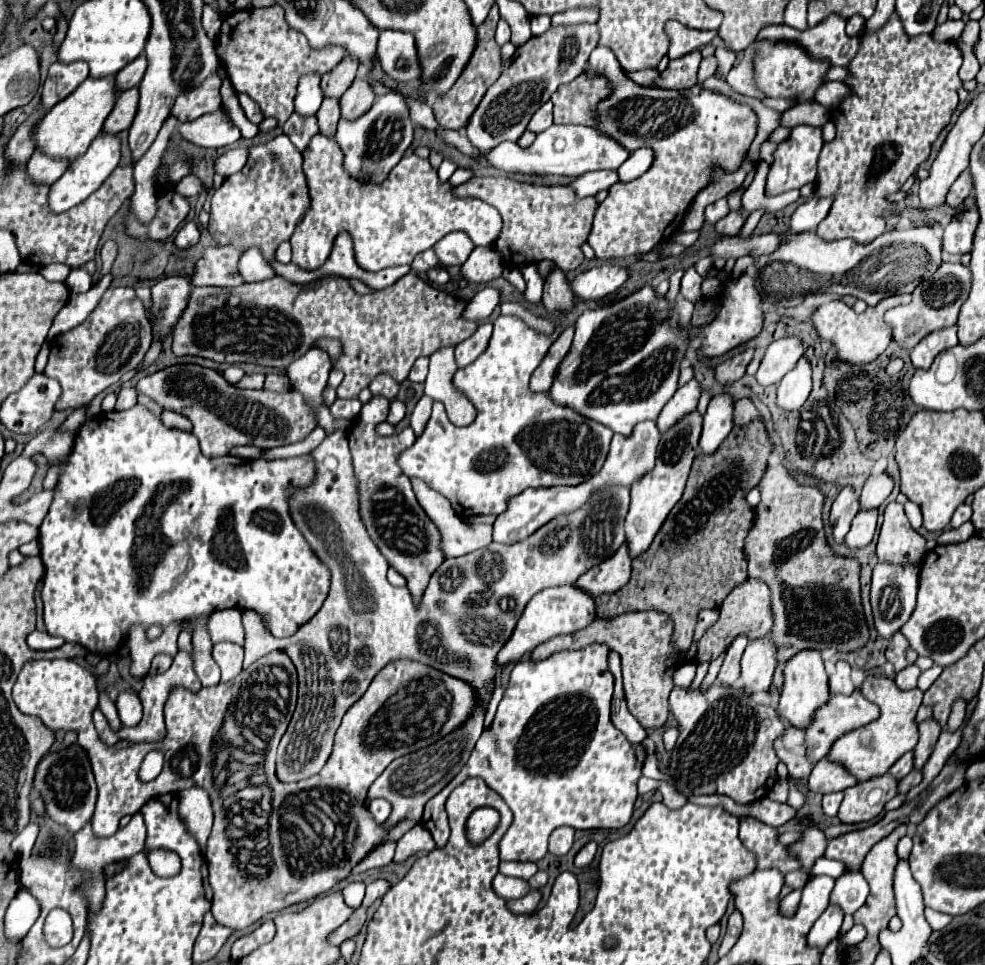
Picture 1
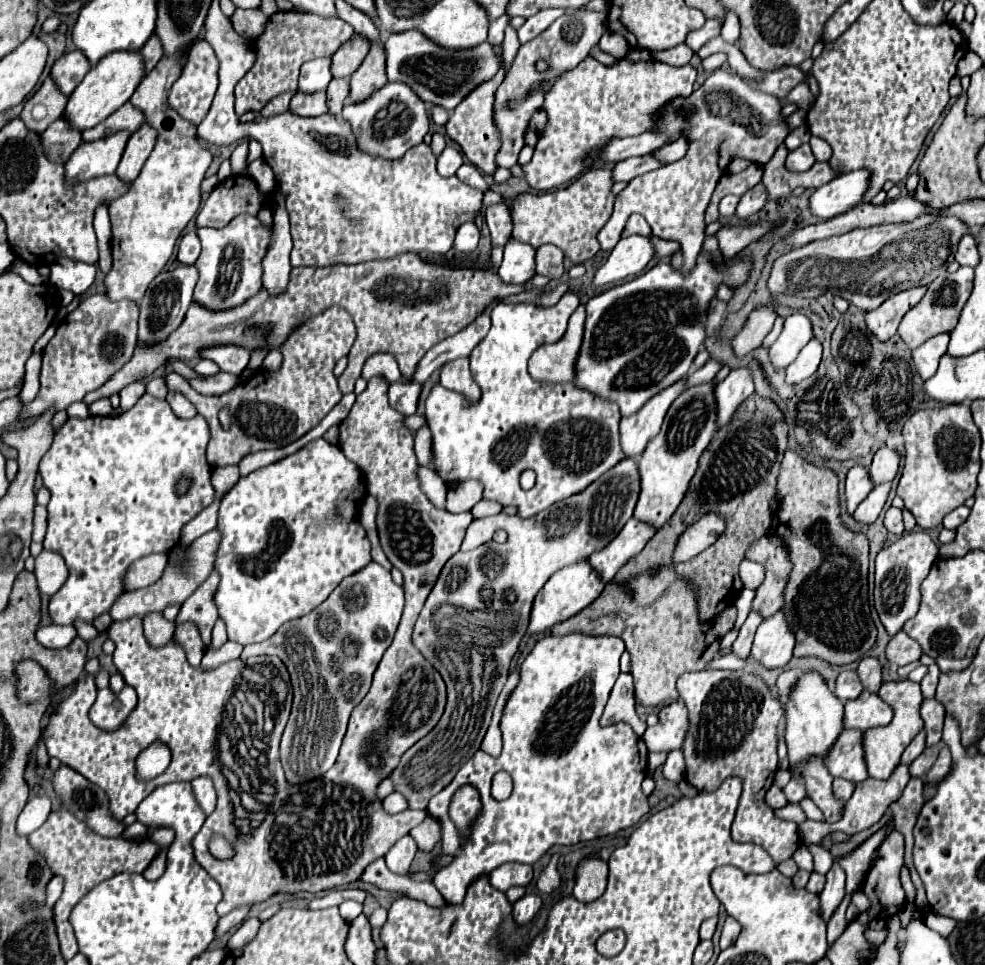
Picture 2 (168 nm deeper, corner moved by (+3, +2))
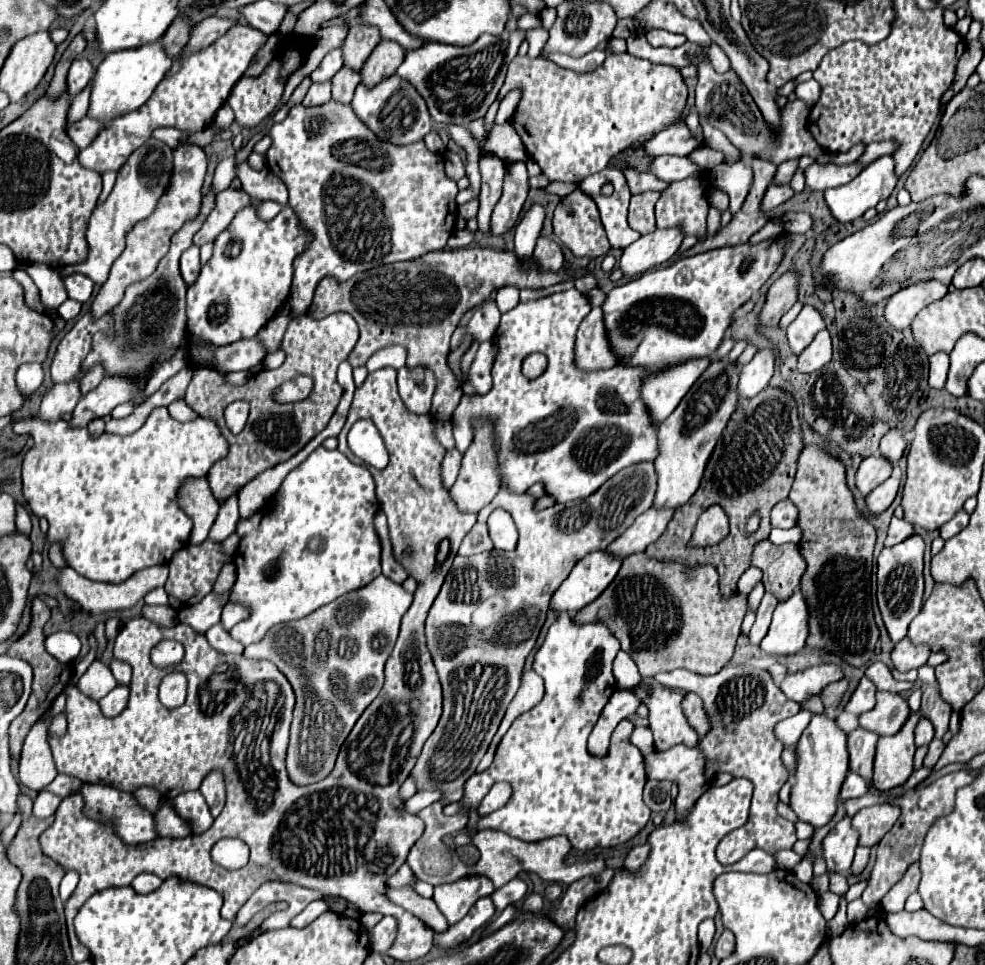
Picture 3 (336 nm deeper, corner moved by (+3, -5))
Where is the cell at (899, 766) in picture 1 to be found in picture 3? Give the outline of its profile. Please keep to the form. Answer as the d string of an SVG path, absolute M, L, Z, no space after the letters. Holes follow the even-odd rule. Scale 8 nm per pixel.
M919 717L919 723L915 727L915 745L917 747L927 745L927 743L931 743L931 739L933 739L933 725L929 723L929 719Z

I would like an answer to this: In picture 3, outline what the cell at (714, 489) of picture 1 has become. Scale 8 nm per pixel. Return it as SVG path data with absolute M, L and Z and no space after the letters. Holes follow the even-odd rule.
M765 387L753 399L739 399L739 407L729 419L723 437L707 463L701 487L693 499L685 503L685 507L677 507L665 533L647 549L647 555L659 561L679 561L687 567L695 563L715 565L719 571L721 595L731 597L737 591L739 577L751 567L753 547L769 537L769 513L773 505L789 495L797 471L797 455L801 455L801 449L801 417L797 411L797 401L791 393L779 387ZM711 505L719 505L729 515L729 535L715 547L687 547L699 515ZM755 511L761 511L761 525L751 537L747 537L745 523Z

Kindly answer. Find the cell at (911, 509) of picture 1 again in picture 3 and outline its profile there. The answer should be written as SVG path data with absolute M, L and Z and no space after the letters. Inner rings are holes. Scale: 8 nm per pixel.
M911 535L895 547L883 549L877 557L877 601L893 643L907 635L907 627L913 617L921 611L923 599L923 553L925 543L919 535Z

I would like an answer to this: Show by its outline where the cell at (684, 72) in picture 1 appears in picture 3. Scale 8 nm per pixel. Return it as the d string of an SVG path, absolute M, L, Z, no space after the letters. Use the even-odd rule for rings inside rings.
M629 53L607 55L601 67L591 73L575 73L539 57L531 59L517 55L509 65L505 83L499 91L499 101L513 89L521 89L521 101L513 111L511 125L521 135L527 155L535 163L539 163L541 171L551 181L575 185L579 185L587 175L605 169L615 155L625 151L639 137L677 123L687 103L687 85L683 83L683 77L675 67L657 65Z

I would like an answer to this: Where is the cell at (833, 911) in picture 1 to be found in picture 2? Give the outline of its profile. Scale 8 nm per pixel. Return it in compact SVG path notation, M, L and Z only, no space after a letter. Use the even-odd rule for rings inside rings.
M833 864L833 868L827 872L825 878L827 878L825 888L819 894L819 900L821 900L819 914L825 922L829 922L829 918L845 898L845 872L837 864Z

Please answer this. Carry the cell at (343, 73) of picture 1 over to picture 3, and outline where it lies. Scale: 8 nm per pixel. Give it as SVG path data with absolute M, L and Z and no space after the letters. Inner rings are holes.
M353 21L349 25L349 35L341 47L345 65L351 69L361 69L361 65L365 63L365 59L369 57L369 53L375 49L379 41L381 41L381 35L377 27L361 21Z

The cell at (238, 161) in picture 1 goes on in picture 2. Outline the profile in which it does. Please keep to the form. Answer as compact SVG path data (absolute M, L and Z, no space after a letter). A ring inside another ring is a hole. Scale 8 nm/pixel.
M249 140L241 142L241 144L233 150L233 154L231 154L231 158L229 158L231 168L233 168L233 172L235 172L235 174L237 174L237 172L245 172L245 170L247 170L248 146Z

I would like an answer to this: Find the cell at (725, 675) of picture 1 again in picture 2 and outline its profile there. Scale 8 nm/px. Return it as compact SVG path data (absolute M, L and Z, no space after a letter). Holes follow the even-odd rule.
M751 612L749 616L747 616L747 620L745 620L745 624L741 626L741 630L739 630L739 636L737 636L737 640L733 642L733 654L735 656L739 656L741 660L747 660L749 658L749 650L751 650L751 642L753 642L753 634L755 634L755 630L757 630L757 626L763 622L763 618L761 618L761 614L757 614L757 612Z

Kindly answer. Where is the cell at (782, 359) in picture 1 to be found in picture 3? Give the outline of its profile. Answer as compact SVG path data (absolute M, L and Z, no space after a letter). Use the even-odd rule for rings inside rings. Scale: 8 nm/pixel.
M805 305L797 315L797 319L787 327L789 347L793 349L793 353L799 355L815 339L817 331L821 331L823 327L825 327L825 321L821 313L813 305Z

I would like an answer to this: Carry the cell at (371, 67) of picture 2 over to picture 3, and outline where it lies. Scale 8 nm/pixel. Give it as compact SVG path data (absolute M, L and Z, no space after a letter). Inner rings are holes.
M381 41L373 49L373 53L365 61L365 65L361 67L361 83L365 87L373 87L373 85L381 83L383 79L391 77L397 71L397 67L403 63L403 59L405 59L405 49L399 43Z

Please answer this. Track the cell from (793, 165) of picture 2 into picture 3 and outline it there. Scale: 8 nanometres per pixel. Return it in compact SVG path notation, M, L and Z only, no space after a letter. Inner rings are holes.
M813 163L811 167L805 169L805 177L807 177L807 185L811 189L829 189L829 187L839 187L845 185L849 181L855 179L855 175L859 175L863 171L861 163L849 163L849 165L819 165Z

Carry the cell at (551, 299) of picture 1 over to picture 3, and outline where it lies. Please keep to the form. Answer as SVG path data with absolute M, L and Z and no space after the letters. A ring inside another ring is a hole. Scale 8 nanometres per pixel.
M539 237L537 239L533 257L535 257L535 263L543 271L559 271L561 265L563 265L563 253L561 253L559 245L549 237Z

